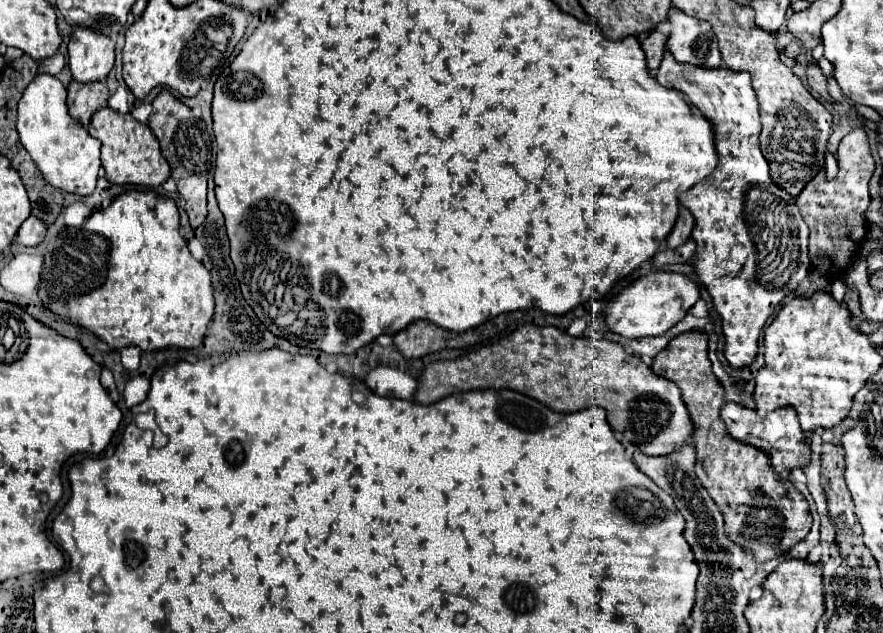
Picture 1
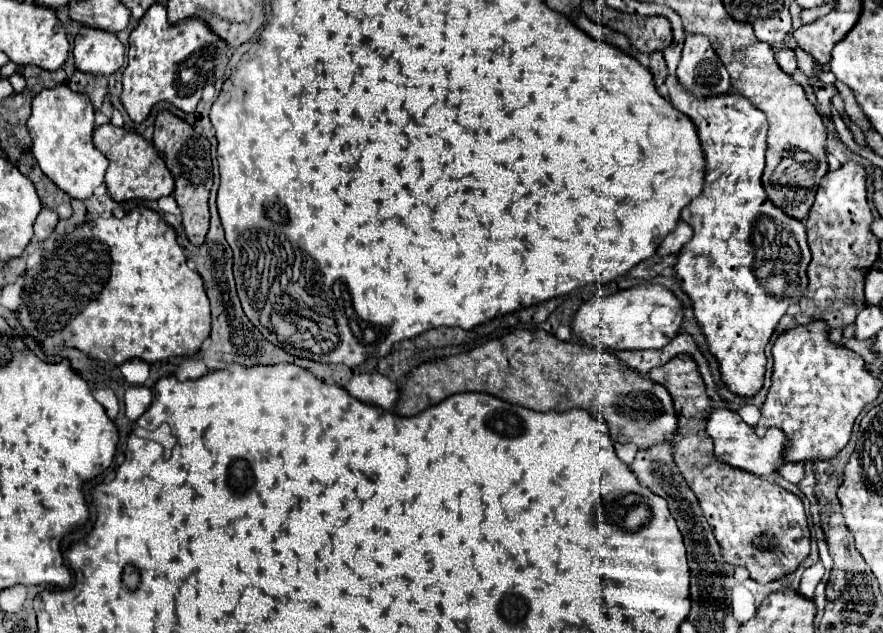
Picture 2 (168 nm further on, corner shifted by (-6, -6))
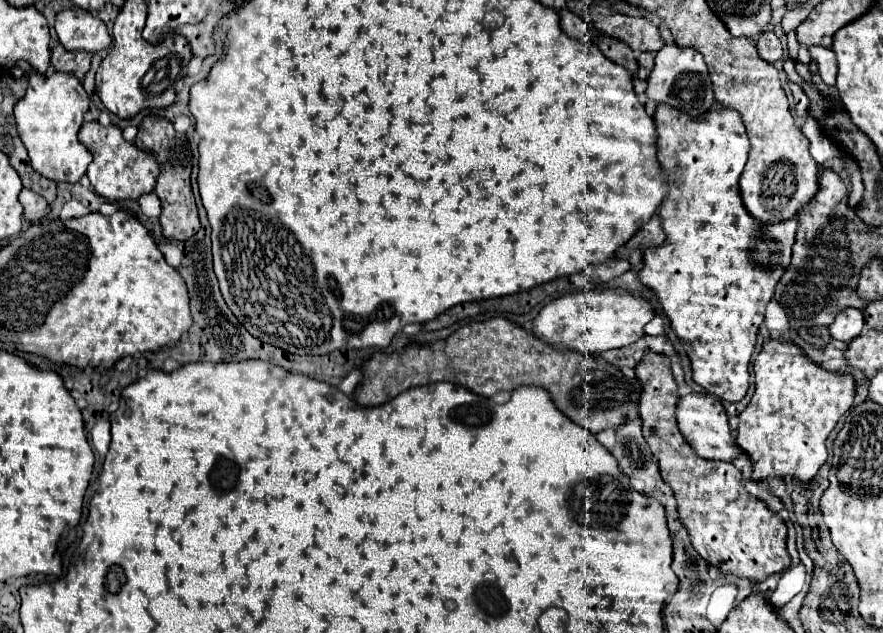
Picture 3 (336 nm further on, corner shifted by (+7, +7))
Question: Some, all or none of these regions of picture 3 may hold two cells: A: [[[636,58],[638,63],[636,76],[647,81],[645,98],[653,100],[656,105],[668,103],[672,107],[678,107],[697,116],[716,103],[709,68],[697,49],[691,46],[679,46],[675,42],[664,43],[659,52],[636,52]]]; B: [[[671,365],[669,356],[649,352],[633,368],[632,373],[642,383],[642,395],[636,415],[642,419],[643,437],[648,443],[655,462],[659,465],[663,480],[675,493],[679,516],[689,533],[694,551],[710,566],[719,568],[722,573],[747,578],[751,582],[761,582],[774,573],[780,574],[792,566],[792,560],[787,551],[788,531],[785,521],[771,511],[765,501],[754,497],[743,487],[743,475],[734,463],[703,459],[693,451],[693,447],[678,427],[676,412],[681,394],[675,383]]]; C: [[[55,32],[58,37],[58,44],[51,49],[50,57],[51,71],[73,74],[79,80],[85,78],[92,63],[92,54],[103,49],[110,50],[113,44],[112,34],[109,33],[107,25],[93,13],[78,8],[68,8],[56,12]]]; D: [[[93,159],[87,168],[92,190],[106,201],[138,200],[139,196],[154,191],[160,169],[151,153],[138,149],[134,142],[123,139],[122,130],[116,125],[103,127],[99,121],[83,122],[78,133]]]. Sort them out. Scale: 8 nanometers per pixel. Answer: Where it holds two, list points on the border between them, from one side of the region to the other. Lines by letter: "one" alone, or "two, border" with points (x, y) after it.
A: two, border (656, 52), (654, 54), (654, 64), (646, 79)
B: one
C: two, border (58, 44), (68, 50), (84, 50), (91, 54)
D: one

